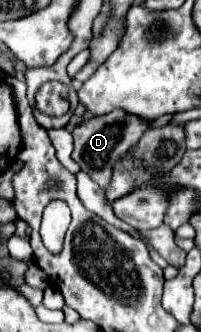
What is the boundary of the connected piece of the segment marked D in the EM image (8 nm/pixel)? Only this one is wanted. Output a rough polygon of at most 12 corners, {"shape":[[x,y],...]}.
{"shape":[[114,110],[74,126],[72,160],[102,188],[154,120]]}

